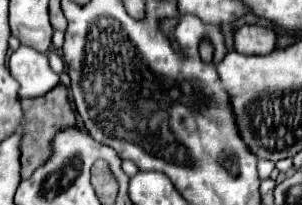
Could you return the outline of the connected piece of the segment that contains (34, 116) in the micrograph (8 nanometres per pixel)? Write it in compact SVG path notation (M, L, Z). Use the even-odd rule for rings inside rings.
M57 84L45 96L21 100L21 108L23 108L21 178L29 178L33 174L33 170L51 156L51 138L55 136L55 132L65 128L65 126L75 126L75 116L71 112L71 106L69 106L69 100L67 100L67 88L63 84Z

